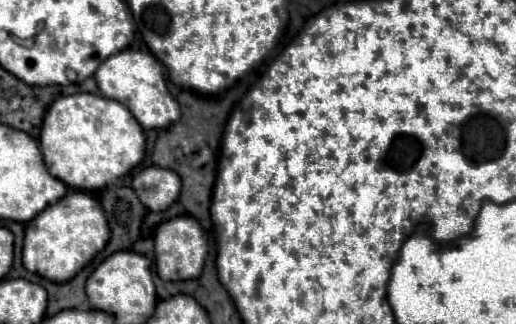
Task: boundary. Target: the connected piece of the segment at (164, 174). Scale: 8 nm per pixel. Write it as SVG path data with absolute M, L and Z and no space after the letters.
M158 165L138 171L132 179L132 189L150 211L168 209L180 195L180 187L180 177L174 171Z

